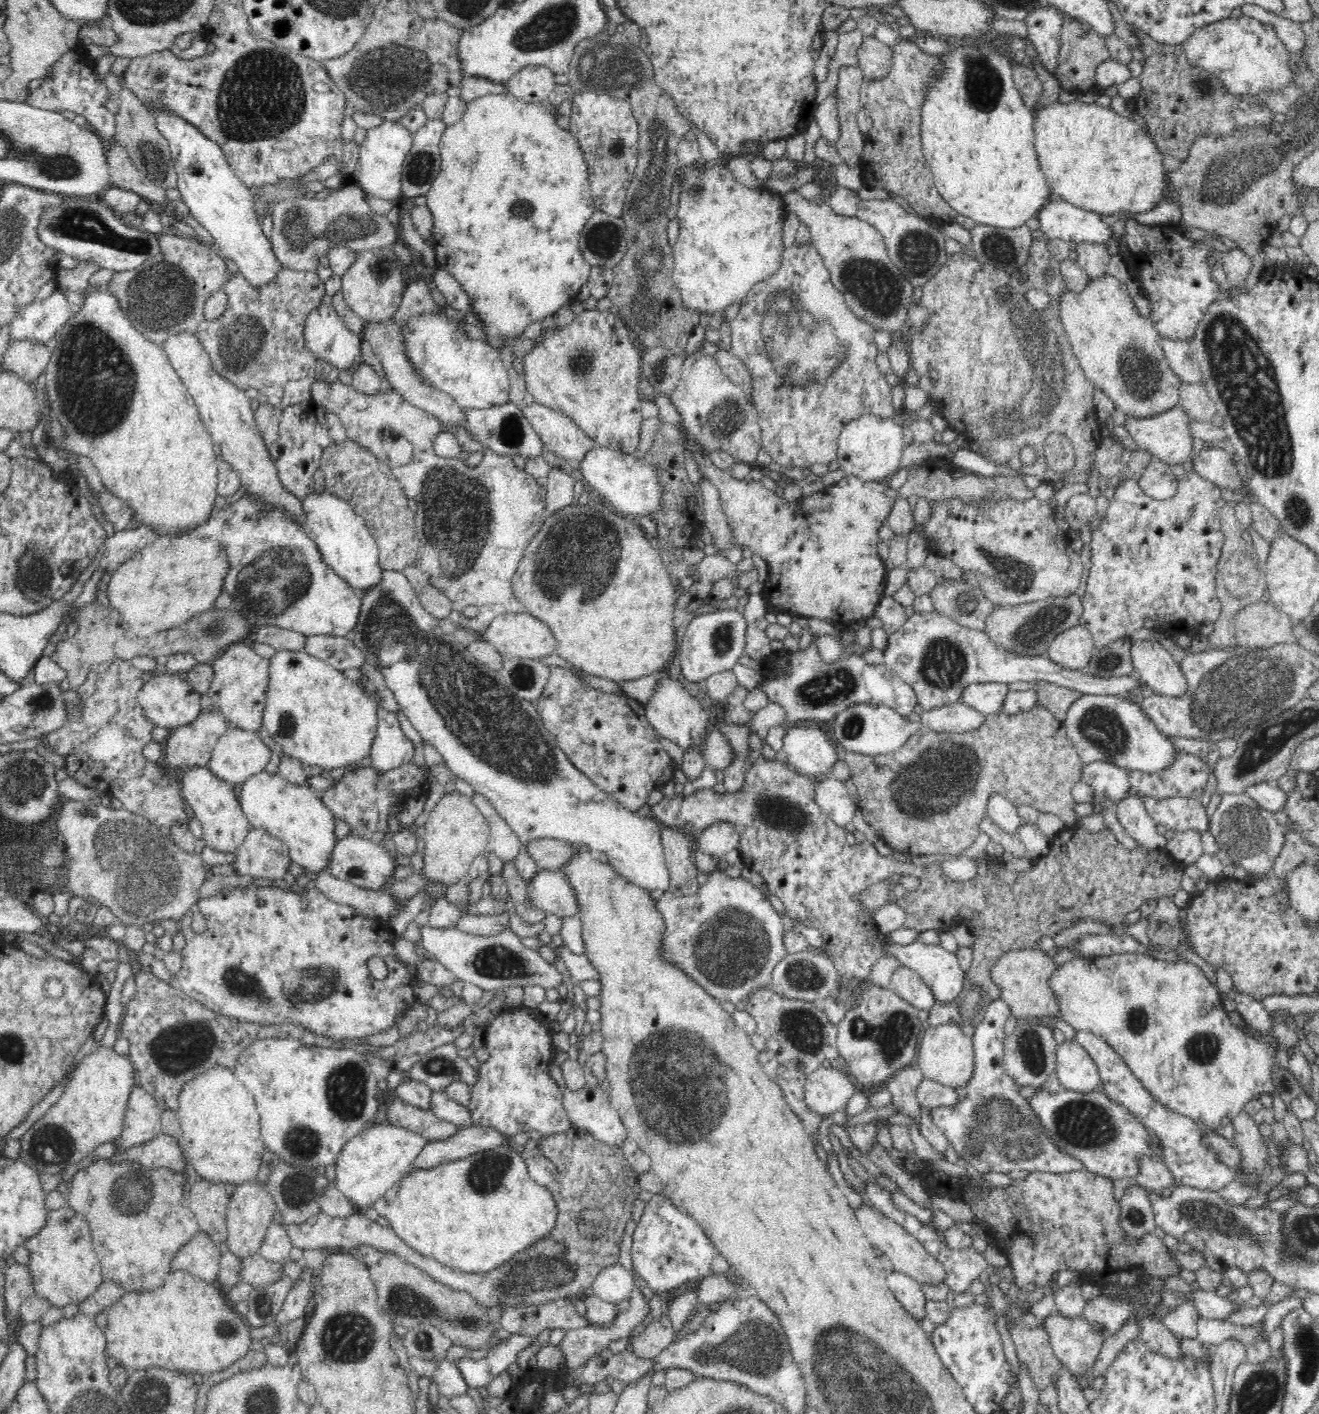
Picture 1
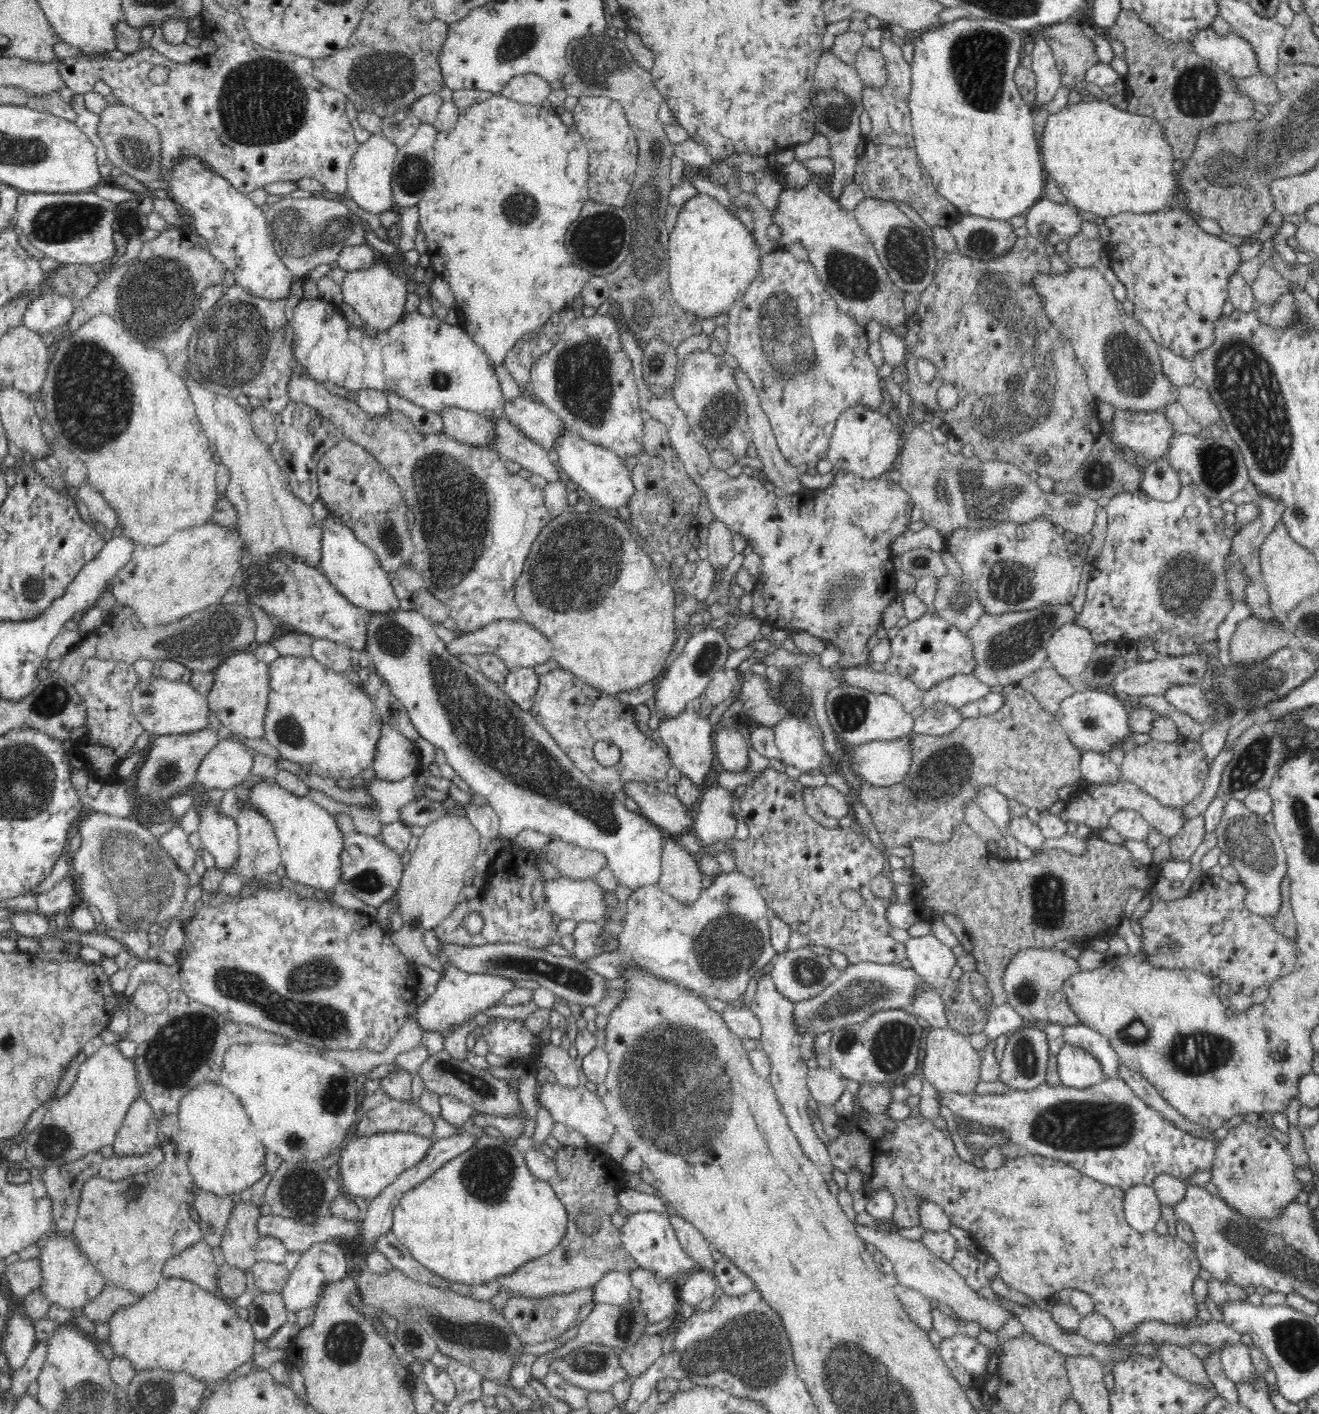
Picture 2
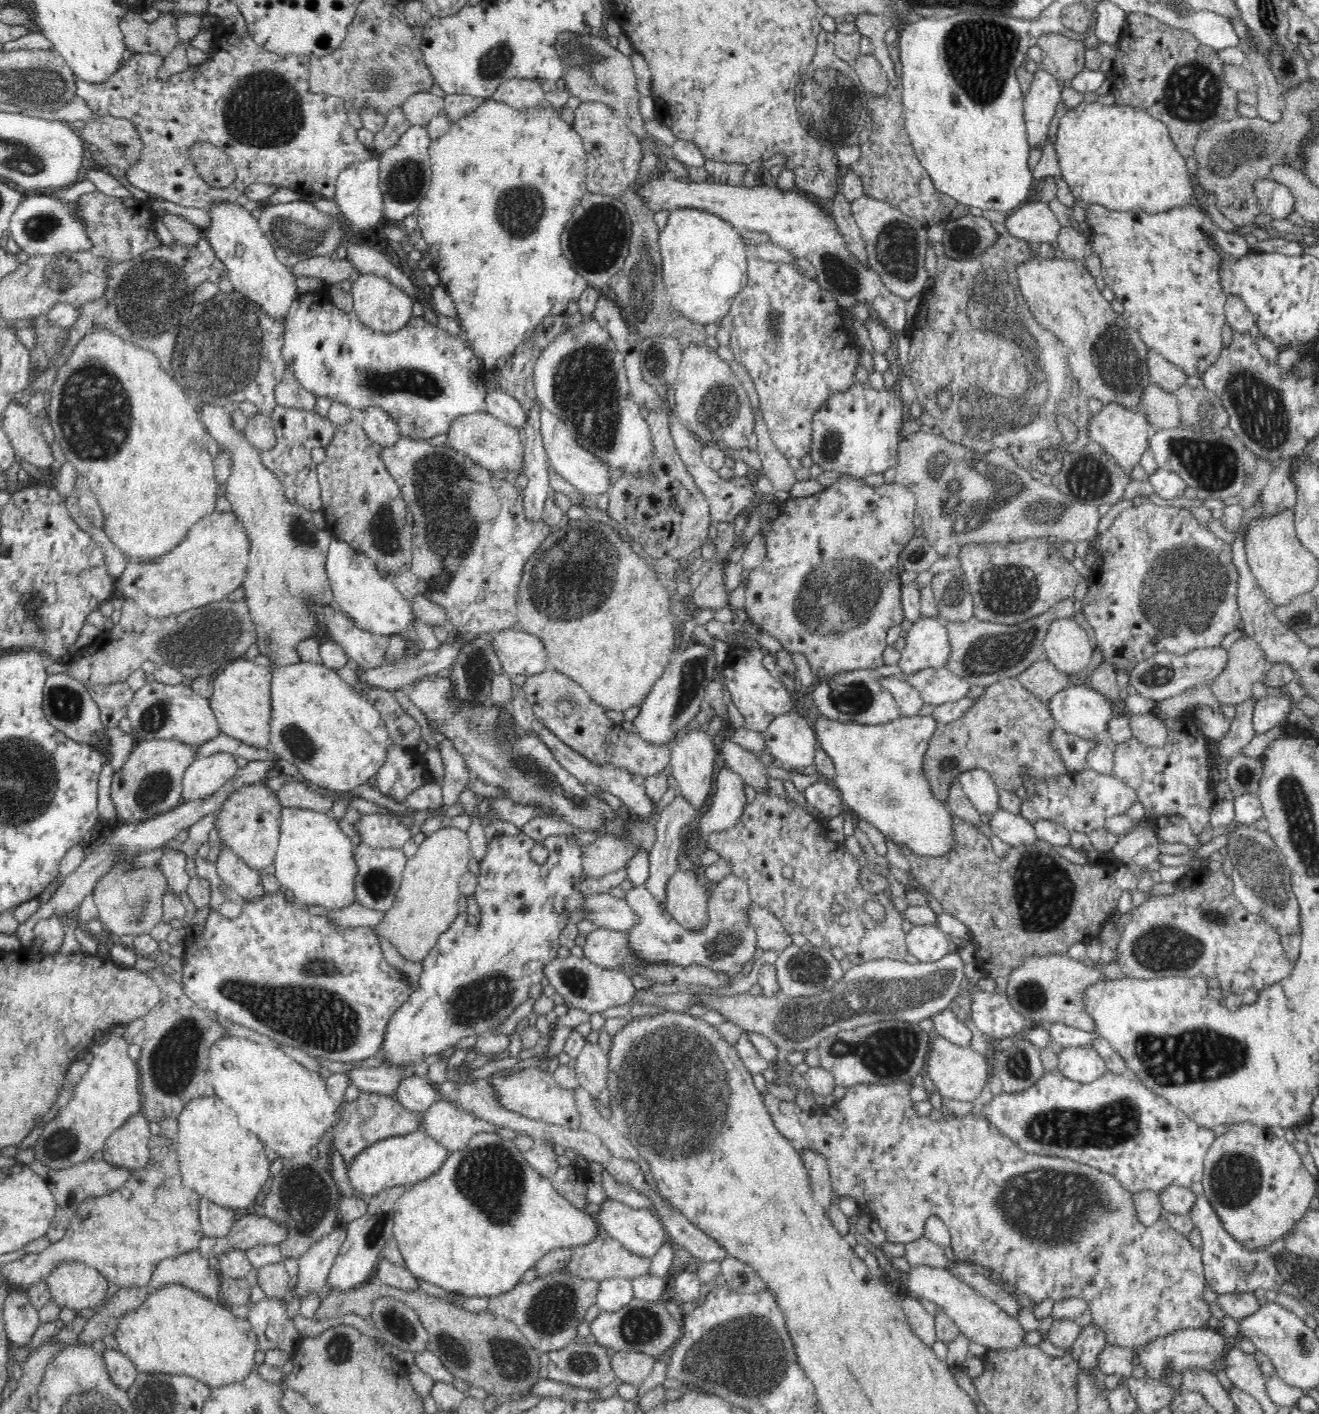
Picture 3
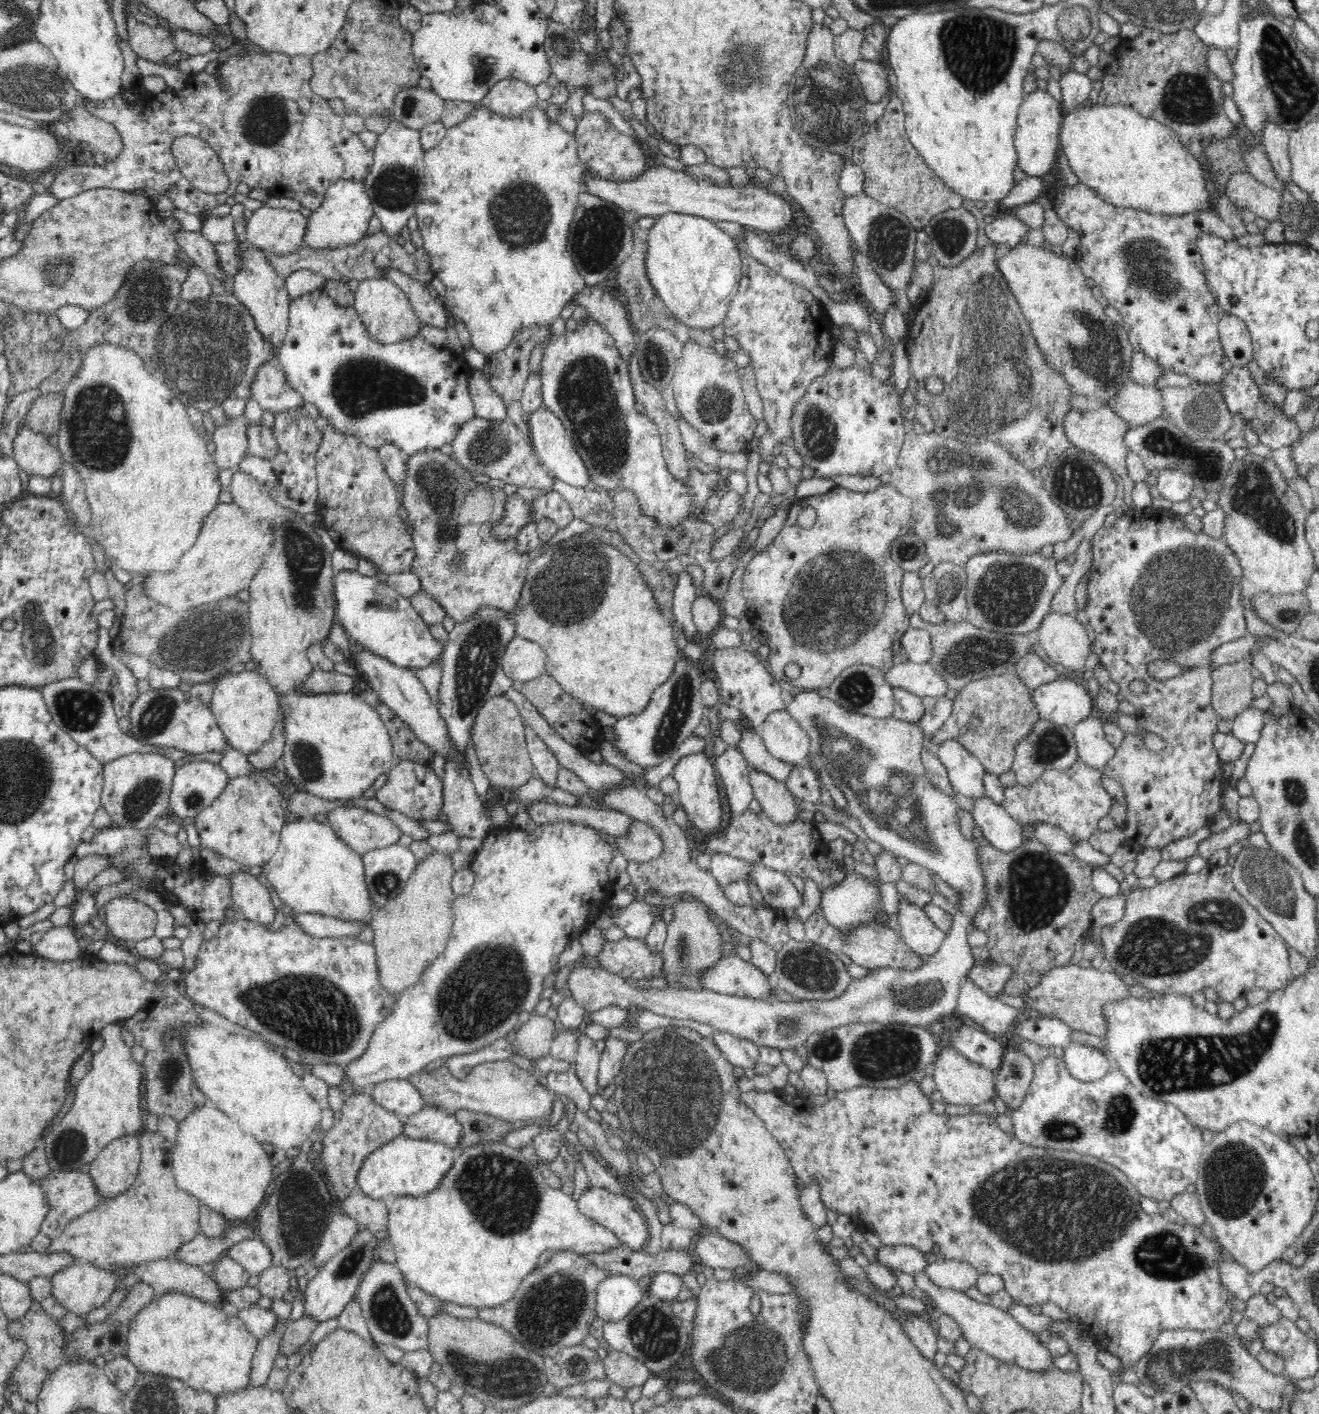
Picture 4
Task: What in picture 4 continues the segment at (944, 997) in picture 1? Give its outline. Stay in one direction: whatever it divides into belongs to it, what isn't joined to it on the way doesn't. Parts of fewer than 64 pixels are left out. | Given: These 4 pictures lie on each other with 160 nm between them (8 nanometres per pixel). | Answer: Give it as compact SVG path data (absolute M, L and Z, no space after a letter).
M900 898L897 917L902 939L917 955L930 957L938 952L947 934L935 926L923 907L914 906Z

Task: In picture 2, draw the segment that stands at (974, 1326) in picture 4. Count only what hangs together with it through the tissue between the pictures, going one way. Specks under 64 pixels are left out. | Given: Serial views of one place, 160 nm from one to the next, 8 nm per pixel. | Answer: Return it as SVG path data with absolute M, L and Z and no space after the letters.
M876 1223L859 1225L857 1233L864 1243L874 1244L877 1250L892 1262L896 1282L904 1287L918 1290L929 1300L934 1298L938 1302L945 1302L965 1322L975 1320L980 1325L980 1329L996 1333L1009 1318L1014 1317L1014 1312L1004 1309L1004 1306L996 1300L984 1298L972 1290L966 1284L965 1278L962 1278L962 1274L958 1274L949 1263L932 1254L931 1250L928 1250L920 1240L914 1241L894 1232L883 1233Z

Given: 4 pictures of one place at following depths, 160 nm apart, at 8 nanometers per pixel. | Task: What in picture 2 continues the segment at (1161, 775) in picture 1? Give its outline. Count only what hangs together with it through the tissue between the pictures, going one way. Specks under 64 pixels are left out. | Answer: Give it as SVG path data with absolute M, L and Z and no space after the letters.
M1179 736L1174 742L1159 742L1151 739L1143 745L1128 748L1120 765L1121 777L1124 781L1133 783L1144 793L1156 798L1162 805L1168 807L1183 807L1192 802L1202 793L1205 779L1208 778L1209 768L1206 755L1202 750L1201 743Z

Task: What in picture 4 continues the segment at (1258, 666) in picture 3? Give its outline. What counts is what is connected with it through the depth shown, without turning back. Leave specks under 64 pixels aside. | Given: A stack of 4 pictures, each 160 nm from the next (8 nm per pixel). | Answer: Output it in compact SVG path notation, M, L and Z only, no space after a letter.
M1251 656L1232 665L1223 665L1212 672L1211 702L1220 719L1232 722L1240 712L1251 707L1255 698L1251 689L1255 682L1252 677L1252 667Z

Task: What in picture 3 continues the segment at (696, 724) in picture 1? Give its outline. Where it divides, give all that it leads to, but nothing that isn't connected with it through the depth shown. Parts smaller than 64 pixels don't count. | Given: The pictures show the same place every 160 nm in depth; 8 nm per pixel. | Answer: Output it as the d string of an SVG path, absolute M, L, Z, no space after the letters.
M698 728L678 733L671 745L671 760L667 772L678 781L677 792L688 800L700 813L704 810L704 804L712 792L712 776L714 776L714 760L716 748L712 743L712 737L706 731Z

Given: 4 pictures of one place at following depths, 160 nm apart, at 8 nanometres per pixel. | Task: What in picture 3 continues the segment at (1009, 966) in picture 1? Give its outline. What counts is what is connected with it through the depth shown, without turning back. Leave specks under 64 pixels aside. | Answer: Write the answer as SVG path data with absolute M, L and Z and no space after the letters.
M1068 953L1034 955L1014 967L1007 982L1006 995L1014 1010L1037 1024L1056 1022L1096 1032L1093 1018L1083 1005L1083 994L1088 986L1105 978L1096 967L1087 966Z

